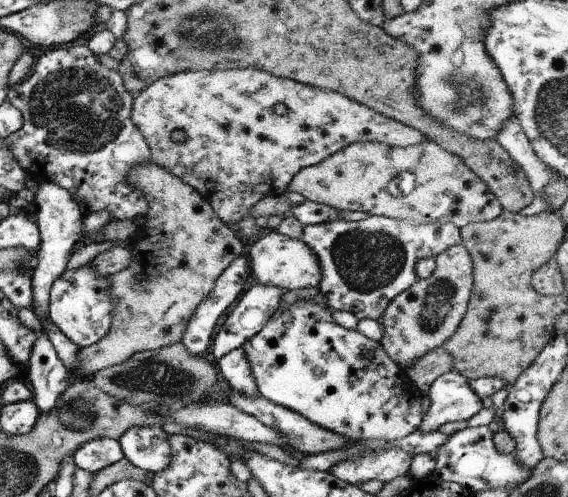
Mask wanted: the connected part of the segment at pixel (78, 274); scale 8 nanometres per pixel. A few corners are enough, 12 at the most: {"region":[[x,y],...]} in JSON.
{"region":[[89,262],[51,286],[49,318],[78,347],[113,322]]}

